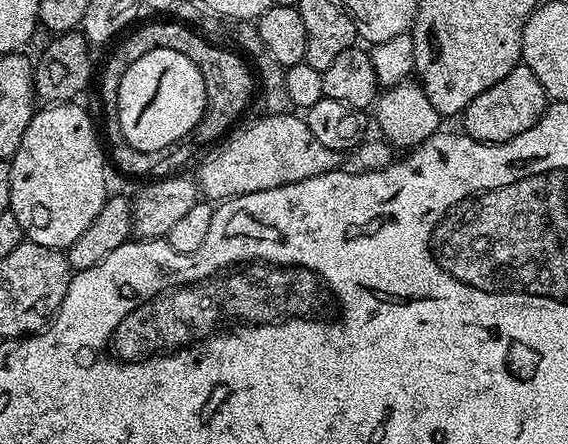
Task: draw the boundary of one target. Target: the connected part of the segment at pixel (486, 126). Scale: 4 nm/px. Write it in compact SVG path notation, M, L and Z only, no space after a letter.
M519 65L503 77L491 89L479 93L471 105L463 112L465 119L464 134L470 135L472 139L478 139L484 143L506 143L508 139L519 137L531 125L535 125L545 113L547 106L547 96L543 85L539 85L539 77L531 73L531 69L524 65Z

